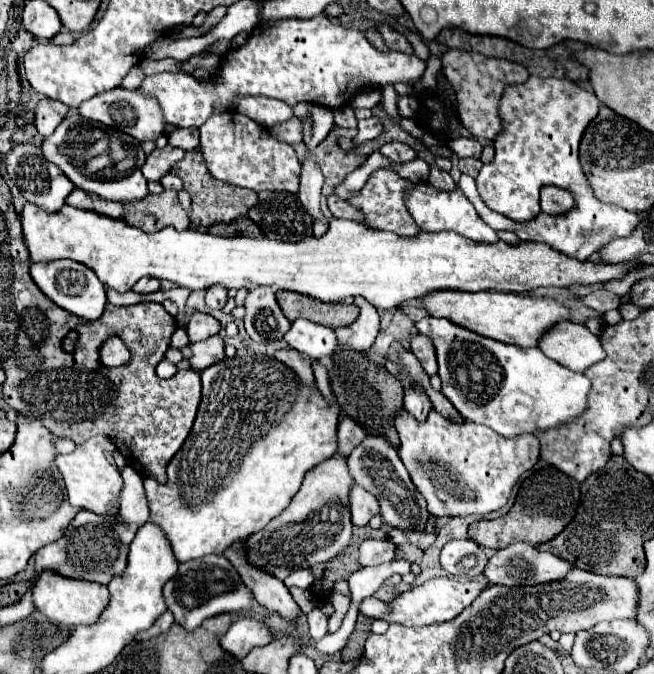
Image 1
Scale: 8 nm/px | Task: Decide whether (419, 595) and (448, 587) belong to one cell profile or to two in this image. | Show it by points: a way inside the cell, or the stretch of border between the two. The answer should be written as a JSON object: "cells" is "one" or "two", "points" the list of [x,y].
{"cells":"one","points":[[434,592]]}

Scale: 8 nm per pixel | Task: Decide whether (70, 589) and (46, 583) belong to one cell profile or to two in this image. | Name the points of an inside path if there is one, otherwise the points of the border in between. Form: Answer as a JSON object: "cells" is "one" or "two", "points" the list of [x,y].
{"cells":"one","points":[[54,595]]}

